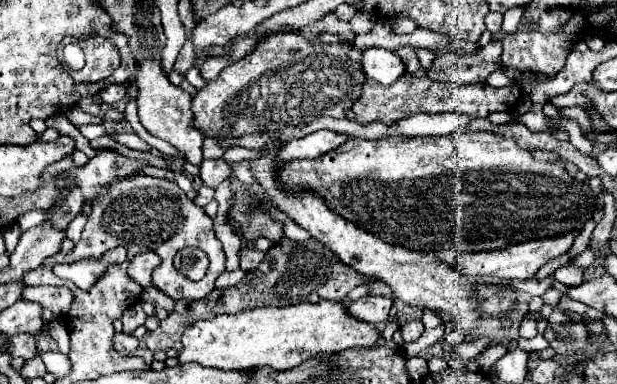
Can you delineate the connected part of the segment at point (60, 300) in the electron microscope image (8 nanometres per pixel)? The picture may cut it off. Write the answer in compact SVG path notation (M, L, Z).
M26 286L24 300L36 300L40 302L44 308L48 308L54 316L64 318L70 312L72 306L72 292L66 286Z

